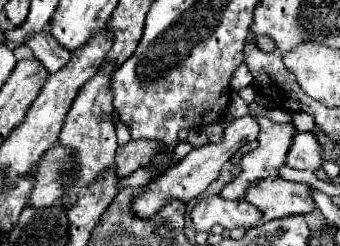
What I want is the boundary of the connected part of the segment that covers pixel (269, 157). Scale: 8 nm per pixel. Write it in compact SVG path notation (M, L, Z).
M257 117L261 125L261 133L257 137L259 147L241 159L241 173L235 181L231 181L221 195L225 199L245 199L247 187L255 179L263 179L269 175L277 175L279 167L285 163L285 155L293 143L293 135L297 133L293 123L273 123L265 117Z

